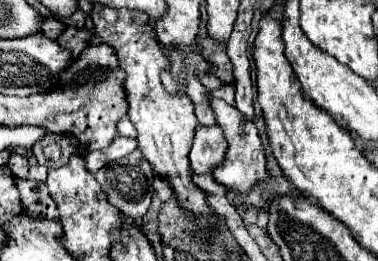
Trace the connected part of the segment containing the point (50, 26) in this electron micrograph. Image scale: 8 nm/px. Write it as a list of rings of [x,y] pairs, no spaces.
[[[56,19],[42,21],[42,33],[48,35],[48,37],[52,37],[52,39],[56,39],[62,33],[62,29],[64,29],[64,25],[60,21],[56,21]]]

